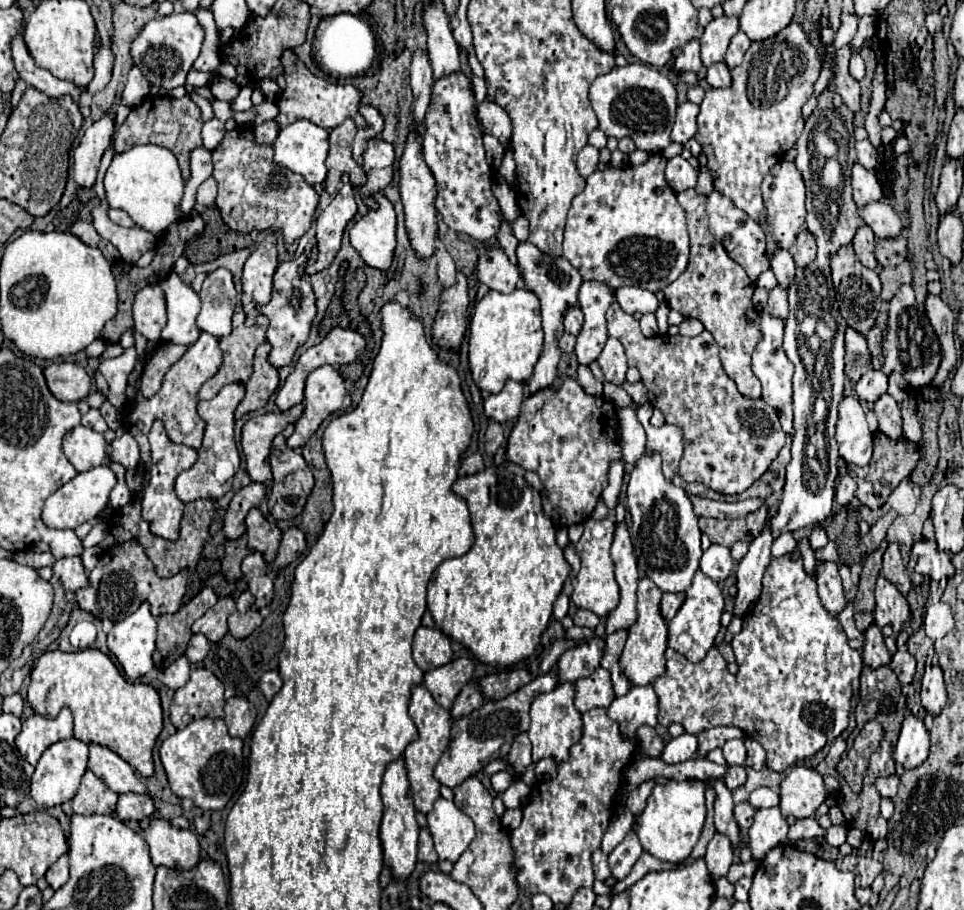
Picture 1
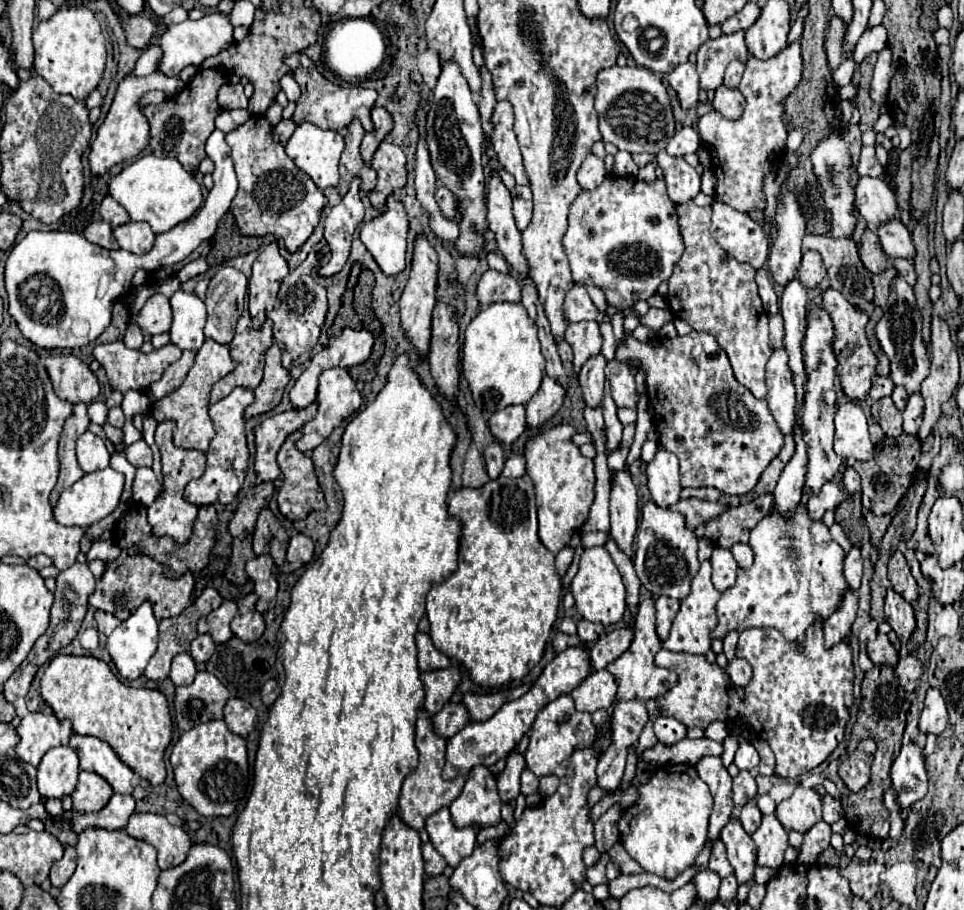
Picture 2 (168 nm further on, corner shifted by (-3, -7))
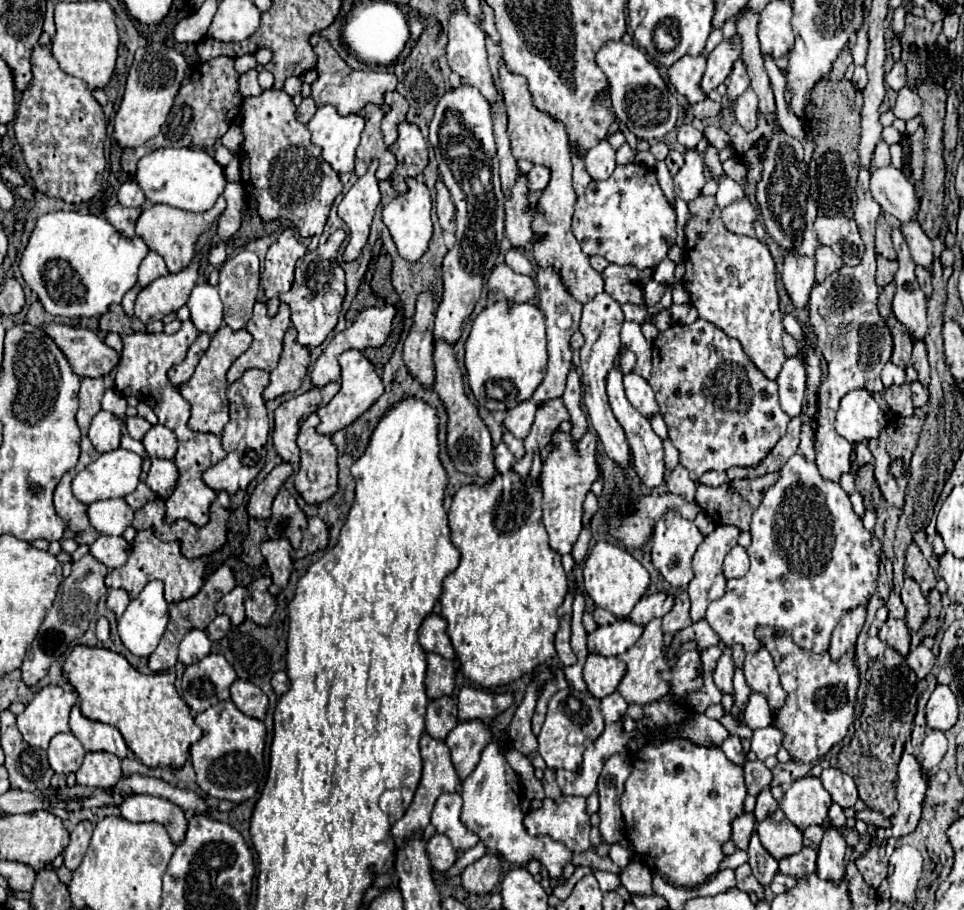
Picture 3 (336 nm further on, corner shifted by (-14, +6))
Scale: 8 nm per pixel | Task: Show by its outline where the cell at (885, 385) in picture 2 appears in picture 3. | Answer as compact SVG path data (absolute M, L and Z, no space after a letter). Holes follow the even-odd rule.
M888 362L882 370L882 384L884 388L890 388L892 384L904 384L906 382L906 376L904 376L904 370L894 366L892 362Z

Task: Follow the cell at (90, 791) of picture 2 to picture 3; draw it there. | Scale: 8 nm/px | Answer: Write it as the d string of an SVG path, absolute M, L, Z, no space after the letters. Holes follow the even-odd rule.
M88 752L80 770L76 772L78 784L84 786L98 786L98 788L110 788L120 780L120 758L108 752Z

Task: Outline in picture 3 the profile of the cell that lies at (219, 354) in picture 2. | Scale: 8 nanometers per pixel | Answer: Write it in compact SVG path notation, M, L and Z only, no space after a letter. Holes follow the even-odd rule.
M222 326L212 336L210 348L200 358L200 364L196 366L194 376L180 386L182 398L188 400L190 406L192 406L192 416L190 416L188 426L194 432L208 432L208 434L214 434L214 436L222 436L222 430L224 430L224 426L228 422L228 400L226 400L228 384L226 384L226 372L232 366L232 362L248 350L250 342L252 342L252 336L246 330L234 332L232 328Z

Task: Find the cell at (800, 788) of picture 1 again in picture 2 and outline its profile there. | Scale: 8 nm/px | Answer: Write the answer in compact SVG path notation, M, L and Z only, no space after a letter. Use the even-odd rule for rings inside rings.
M797 785L793 795L777 805L775 815L787 831L805 833L821 819L821 795Z

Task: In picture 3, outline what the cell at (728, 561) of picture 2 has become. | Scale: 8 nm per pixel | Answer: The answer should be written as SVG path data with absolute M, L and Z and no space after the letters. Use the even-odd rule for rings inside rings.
M734 546L728 556L724 558L724 576L730 578L742 578L750 568L750 560L748 554L742 546Z

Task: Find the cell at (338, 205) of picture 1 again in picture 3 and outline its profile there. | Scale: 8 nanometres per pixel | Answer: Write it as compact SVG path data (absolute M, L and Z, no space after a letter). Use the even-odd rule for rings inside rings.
M374 160L368 172L356 180L356 184L344 194L344 200L338 206L338 216L350 228L350 242L342 254L344 262L354 260L368 240L370 222L376 206L380 204L378 180L374 176L376 168L378 168L378 162Z

